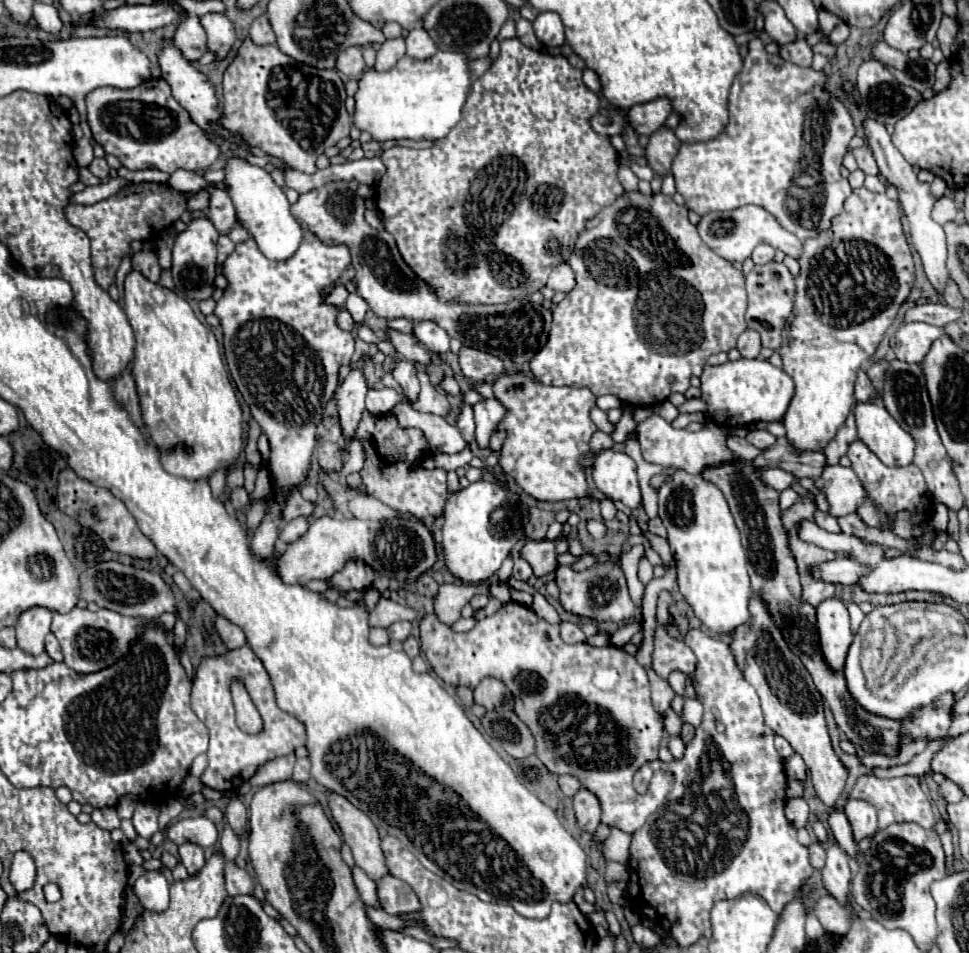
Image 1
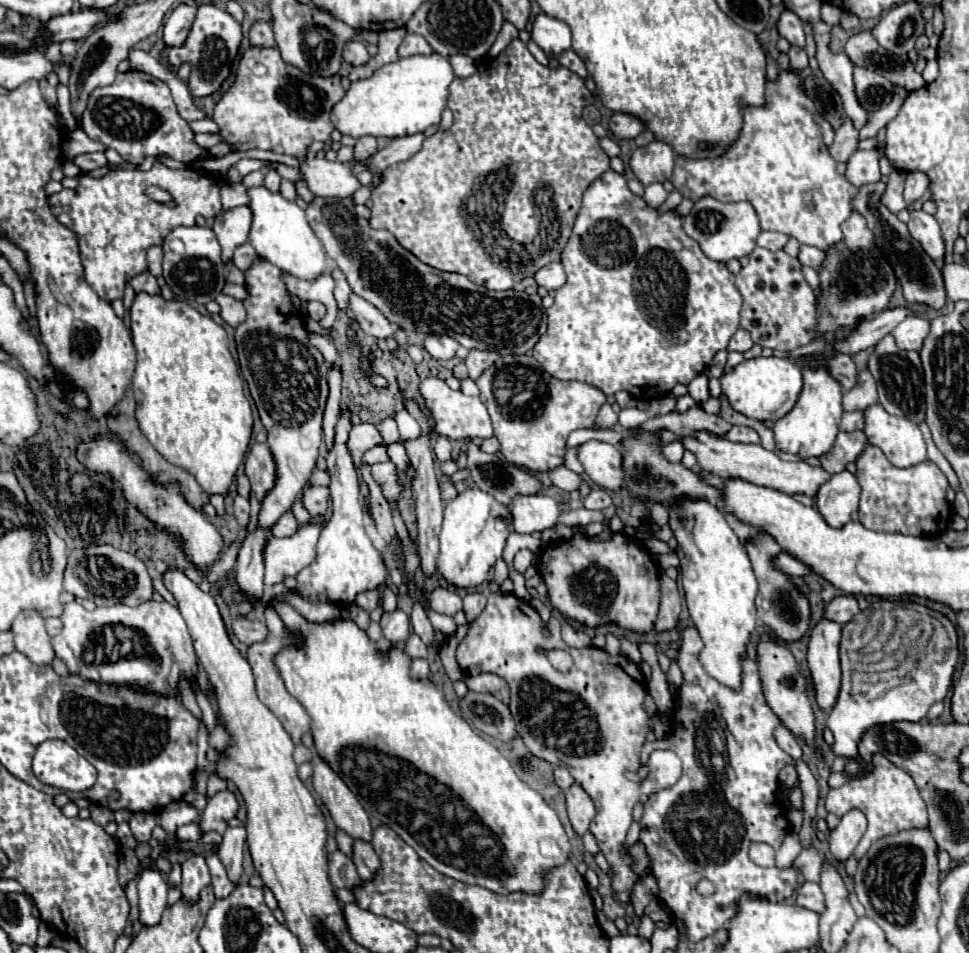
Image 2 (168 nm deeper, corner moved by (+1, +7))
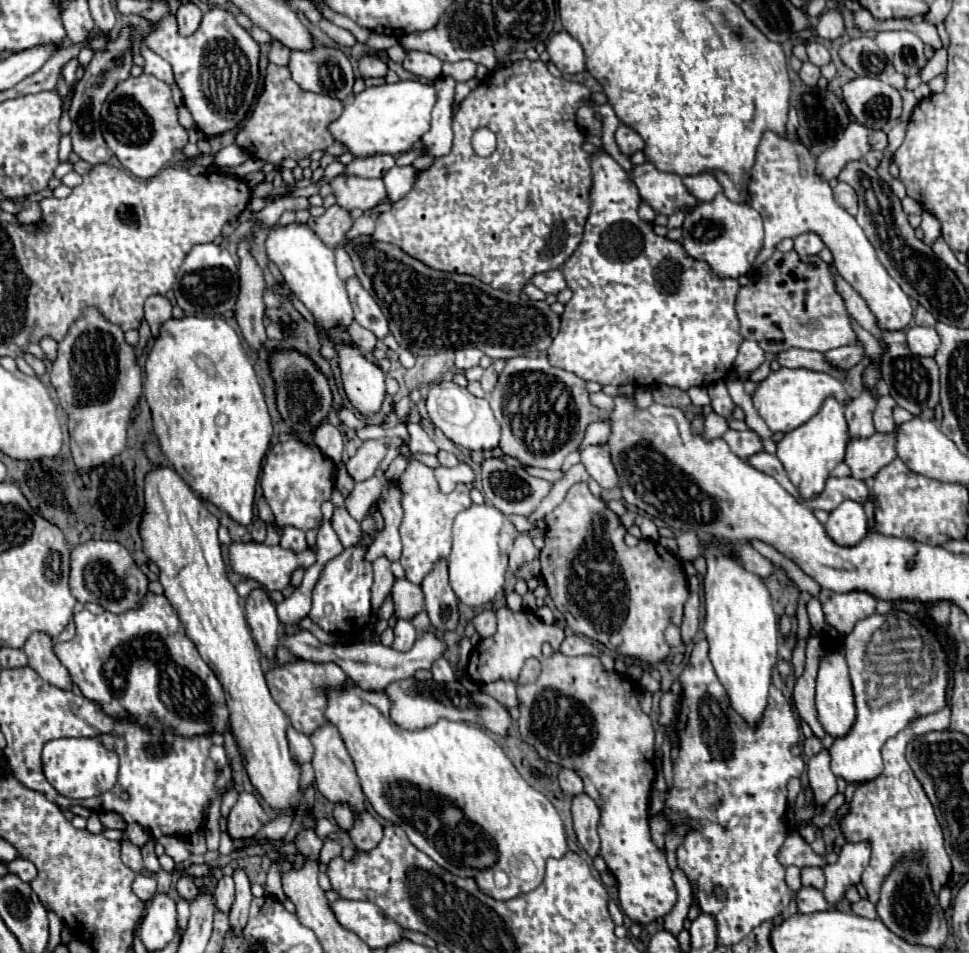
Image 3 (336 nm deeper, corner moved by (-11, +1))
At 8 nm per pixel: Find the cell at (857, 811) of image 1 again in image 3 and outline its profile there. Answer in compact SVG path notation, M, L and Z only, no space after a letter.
M867 841L845 843L841 847L837 863L827 865L823 869L825 877L827 877L823 895L829 903L841 901L845 889L849 885L857 885L861 881L861 873L869 865L869 857L871 857L871 845Z

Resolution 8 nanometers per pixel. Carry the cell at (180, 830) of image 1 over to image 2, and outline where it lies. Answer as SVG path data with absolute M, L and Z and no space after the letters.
M219 791L215 797L209 799L199 825L205 833L217 831L223 835L227 829L227 821L237 815L237 809L239 809L237 797L231 791Z

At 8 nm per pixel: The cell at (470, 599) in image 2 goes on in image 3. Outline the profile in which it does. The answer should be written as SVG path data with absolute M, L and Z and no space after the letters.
M483 609L481 613L477 613L473 617L473 625L477 629L477 633L485 639L491 637L495 633L495 611L493 609Z

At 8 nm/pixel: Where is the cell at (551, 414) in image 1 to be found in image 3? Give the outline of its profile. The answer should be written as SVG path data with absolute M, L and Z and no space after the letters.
M513 357L487 397L501 425L499 447L529 467L561 469L567 453L579 447L585 427L603 413L589 401L585 381L575 373L551 367L547 357Z

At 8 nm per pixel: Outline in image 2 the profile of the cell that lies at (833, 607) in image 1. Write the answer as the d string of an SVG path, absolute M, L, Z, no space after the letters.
M821 619L811 633L807 663L815 687L817 705L829 713L839 697L841 667L839 667L839 639L841 625Z

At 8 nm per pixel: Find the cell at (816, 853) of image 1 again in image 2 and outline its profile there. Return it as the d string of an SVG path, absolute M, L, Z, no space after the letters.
M811 847L811 849L803 849L803 851L797 855L797 859L793 861L793 867L799 869L799 873L801 873L807 881L819 883L821 863L823 863L823 857L817 853L815 847Z

